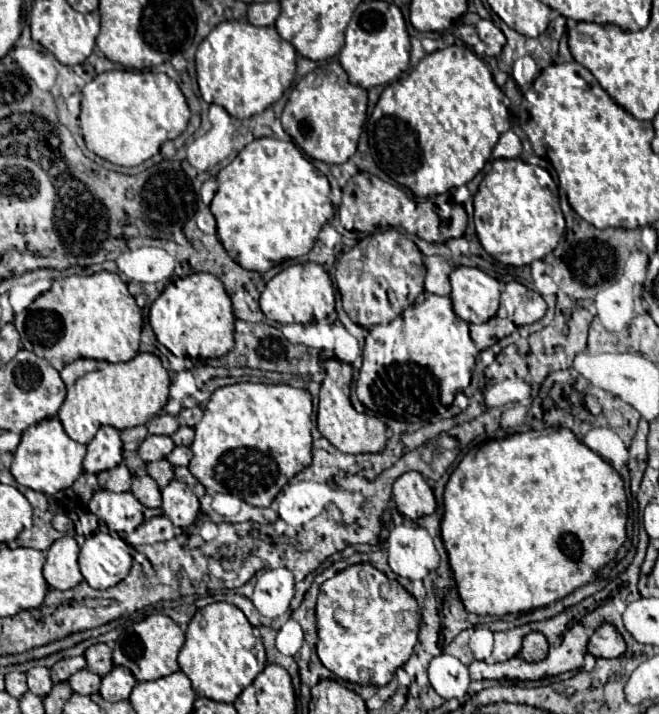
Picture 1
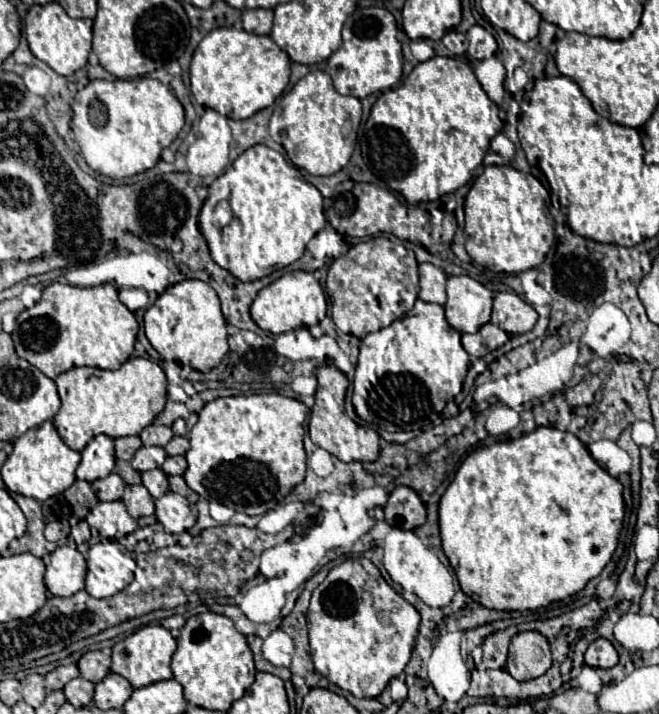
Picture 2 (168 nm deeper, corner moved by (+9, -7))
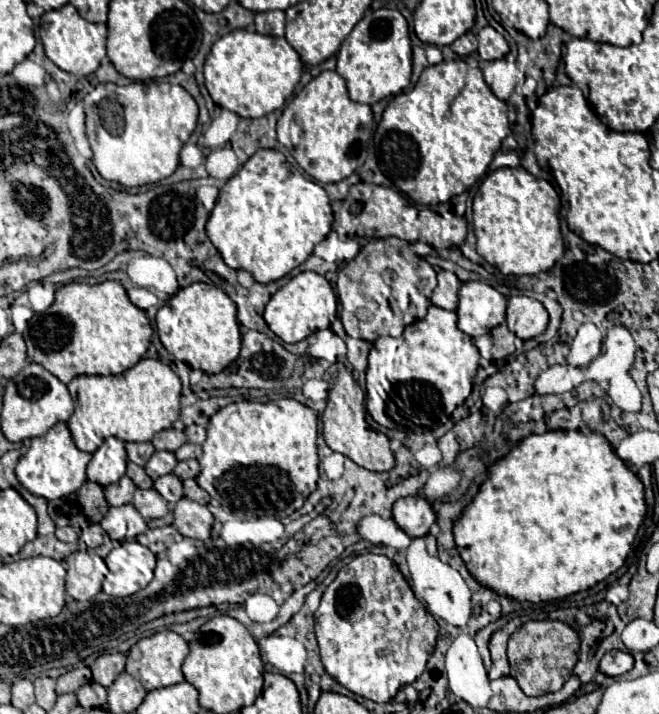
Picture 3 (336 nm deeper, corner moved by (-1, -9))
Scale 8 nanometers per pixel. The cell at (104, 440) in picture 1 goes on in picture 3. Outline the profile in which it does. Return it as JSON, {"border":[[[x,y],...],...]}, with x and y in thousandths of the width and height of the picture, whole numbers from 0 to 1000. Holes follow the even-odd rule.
{"border":[[[164,612],[152,629],[140,637],[140,646],[134,648],[134,671],[161,682],[167,676],[176,676],[191,662],[191,629],[188,618],[176,612]]]}

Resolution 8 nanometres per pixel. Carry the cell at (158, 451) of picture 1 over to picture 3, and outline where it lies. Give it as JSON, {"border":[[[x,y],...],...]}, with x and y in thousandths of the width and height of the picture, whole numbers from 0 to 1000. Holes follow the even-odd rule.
{"border":[[[237,632],[231,640],[228,640],[228,646],[222,648],[222,662],[231,668],[231,671],[240,671],[240,668],[246,668],[246,665],[255,665],[255,662],[261,662],[261,657],[267,654],[267,640],[264,640],[264,634],[258,634],[258,632]]]}

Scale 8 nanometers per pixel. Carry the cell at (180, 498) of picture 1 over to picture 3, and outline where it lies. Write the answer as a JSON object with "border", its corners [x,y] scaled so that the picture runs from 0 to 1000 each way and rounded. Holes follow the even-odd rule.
{"border":[[[279,696],[264,710],[264,738],[288,755],[313,758],[319,752],[319,741],[325,732],[325,721],[316,710]]]}

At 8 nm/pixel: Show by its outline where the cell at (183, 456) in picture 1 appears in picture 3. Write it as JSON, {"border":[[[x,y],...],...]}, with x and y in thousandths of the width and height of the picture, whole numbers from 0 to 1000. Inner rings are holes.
{"border":[[[285,643],[285,646],[270,646],[264,665],[273,671],[294,671],[303,662],[303,651],[297,643]]]}

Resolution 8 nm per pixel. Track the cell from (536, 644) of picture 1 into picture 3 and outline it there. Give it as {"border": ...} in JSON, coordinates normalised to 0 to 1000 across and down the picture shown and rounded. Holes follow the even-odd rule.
{"border":[[[801,870],[789,875],[771,895],[771,926],[774,945],[786,954],[789,965],[801,976],[819,976],[838,968],[850,968],[850,962],[868,945],[874,923],[880,917],[880,889],[868,884],[856,870]]]}

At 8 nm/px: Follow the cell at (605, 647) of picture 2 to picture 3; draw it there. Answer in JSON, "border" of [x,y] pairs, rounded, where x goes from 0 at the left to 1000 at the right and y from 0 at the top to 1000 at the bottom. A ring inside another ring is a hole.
{"border":[[[926,912],[910,926],[910,940],[923,948],[941,948],[962,934],[962,920],[947,912]]]}

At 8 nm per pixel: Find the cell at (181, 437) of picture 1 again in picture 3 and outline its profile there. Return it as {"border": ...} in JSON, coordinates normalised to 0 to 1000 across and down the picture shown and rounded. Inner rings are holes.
{"border":[[[279,620],[267,634],[267,643],[270,646],[279,646],[279,643],[303,643],[303,637],[307,637],[307,626],[303,623],[291,623],[291,620]]]}

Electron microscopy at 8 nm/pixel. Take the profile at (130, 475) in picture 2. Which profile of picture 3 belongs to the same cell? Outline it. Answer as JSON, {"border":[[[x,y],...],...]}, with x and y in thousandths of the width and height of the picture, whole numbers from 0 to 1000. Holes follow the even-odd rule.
{"border":[[[200,646],[194,648],[191,665],[194,665],[212,685],[231,685],[231,682],[234,682],[234,676],[231,676],[231,671],[222,665],[222,660],[219,660],[212,651],[200,648]]]}

